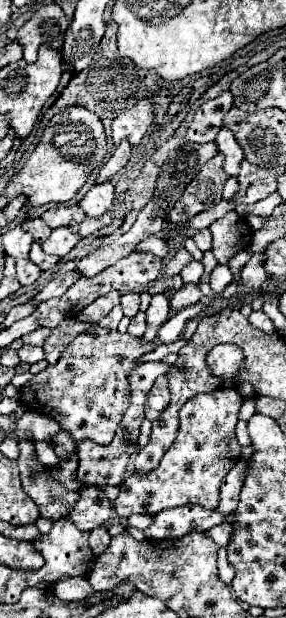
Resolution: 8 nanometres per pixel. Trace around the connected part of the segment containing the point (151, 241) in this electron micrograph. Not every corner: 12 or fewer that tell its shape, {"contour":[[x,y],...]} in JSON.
{"contour":[[157,236],[137,244],[135,252],[167,256],[167,244]]}

